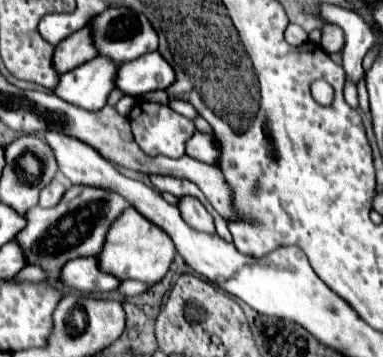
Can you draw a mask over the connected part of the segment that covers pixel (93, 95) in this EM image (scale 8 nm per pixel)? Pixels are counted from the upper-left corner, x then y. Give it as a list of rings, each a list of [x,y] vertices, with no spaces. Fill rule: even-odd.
[[[102,56],[66,72],[60,76],[54,92],[84,110],[100,110],[106,104],[108,94],[114,88],[114,76],[118,66]]]

